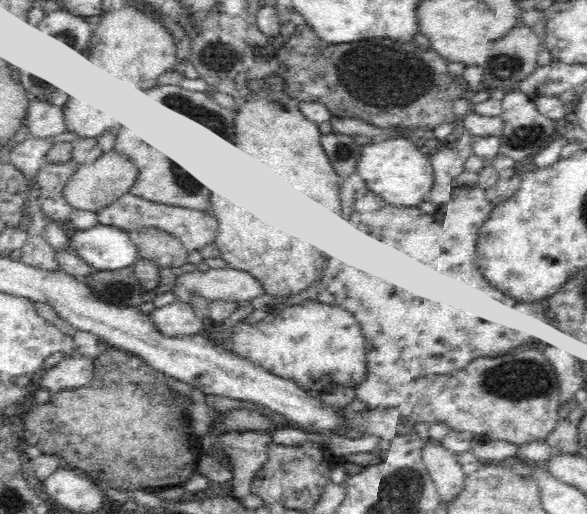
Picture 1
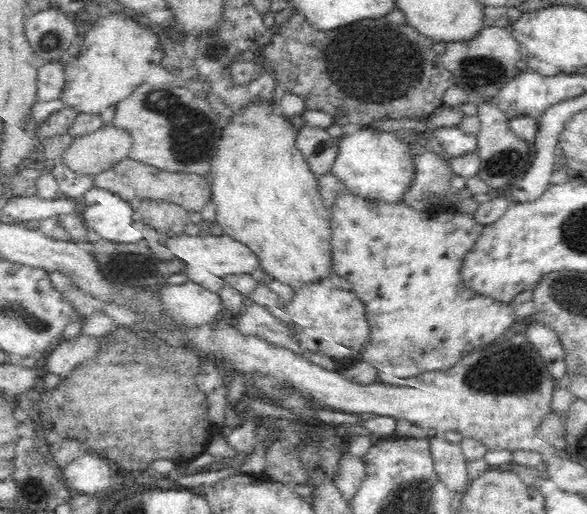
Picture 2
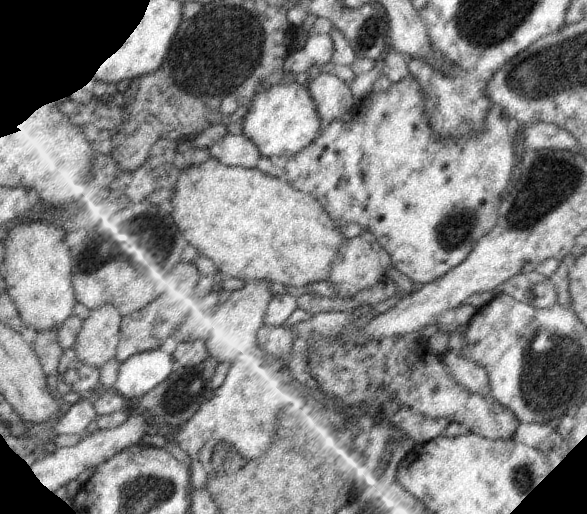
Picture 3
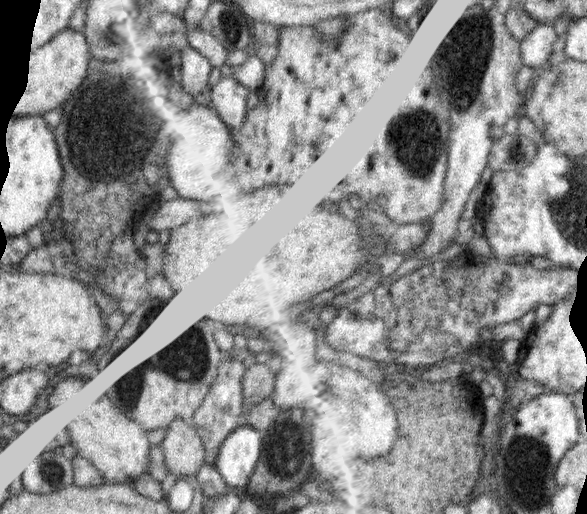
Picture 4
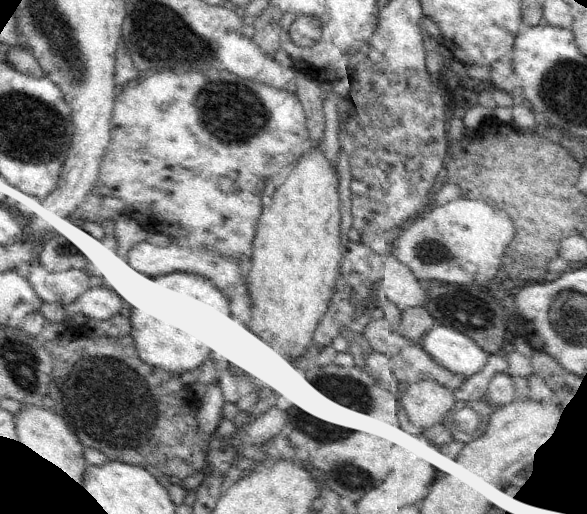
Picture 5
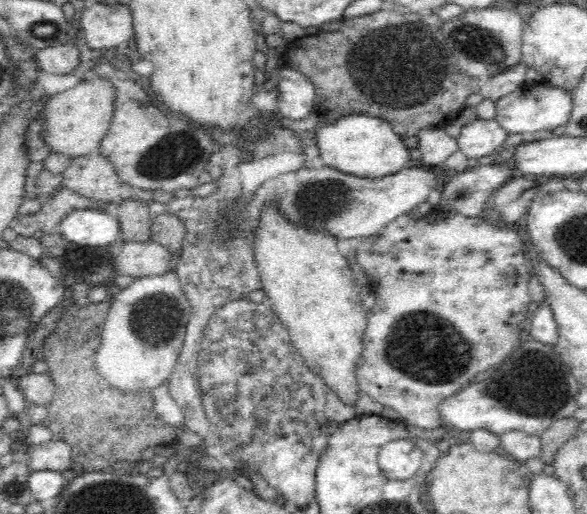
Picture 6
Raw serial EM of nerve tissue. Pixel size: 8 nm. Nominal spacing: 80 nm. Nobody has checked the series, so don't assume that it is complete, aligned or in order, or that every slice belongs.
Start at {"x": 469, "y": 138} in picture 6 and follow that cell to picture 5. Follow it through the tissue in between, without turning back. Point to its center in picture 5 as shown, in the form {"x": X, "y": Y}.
{"x": 64, "y": 288}

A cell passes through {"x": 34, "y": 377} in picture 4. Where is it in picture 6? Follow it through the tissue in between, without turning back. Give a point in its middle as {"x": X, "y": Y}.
{"x": 106, "y": 24}

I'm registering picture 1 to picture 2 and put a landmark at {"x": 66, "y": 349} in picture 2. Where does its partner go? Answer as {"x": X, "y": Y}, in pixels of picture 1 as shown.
{"x": 52, "y": 373}

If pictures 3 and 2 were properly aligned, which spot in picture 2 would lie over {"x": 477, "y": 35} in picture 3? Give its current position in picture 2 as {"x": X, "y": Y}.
{"x": 568, "y": 236}

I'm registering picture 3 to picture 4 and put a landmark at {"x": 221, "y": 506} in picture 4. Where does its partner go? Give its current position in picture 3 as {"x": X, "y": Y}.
{"x": 98, "y": 405}

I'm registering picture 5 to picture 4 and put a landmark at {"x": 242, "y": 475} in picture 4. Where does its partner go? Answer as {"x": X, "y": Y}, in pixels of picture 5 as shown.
{"x": 471, "y": 352}

